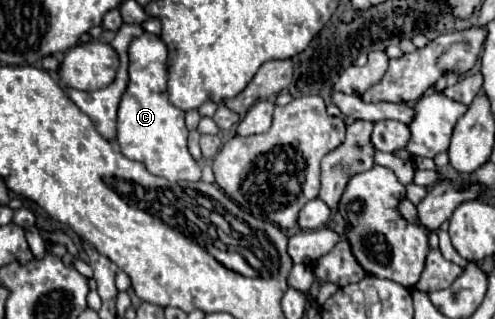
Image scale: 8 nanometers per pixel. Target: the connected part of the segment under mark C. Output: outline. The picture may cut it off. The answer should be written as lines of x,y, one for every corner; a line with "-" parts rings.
143,33
129,45
129,85
119,103
117,143
125,157
141,161
153,175
169,181
201,181
201,163
187,149
185,113
167,99
167,47
153,33

